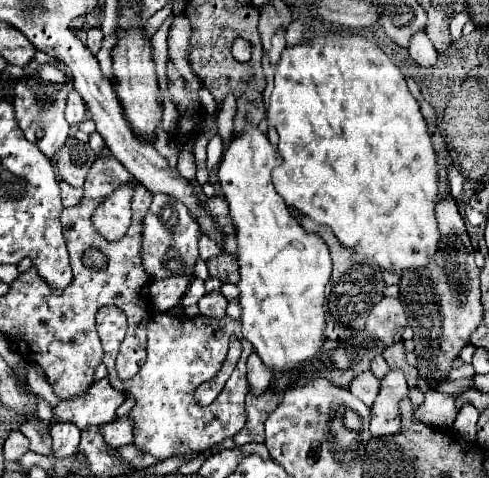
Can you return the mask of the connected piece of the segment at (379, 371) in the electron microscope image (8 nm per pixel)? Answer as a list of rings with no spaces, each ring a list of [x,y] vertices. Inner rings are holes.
[[[376,355],[374,359],[372,359],[372,363],[370,363],[370,371],[378,377],[378,379],[382,379],[386,373],[388,373],[388,365],[386,365],[386,361],[384,361],[384,357],[382,355]]]

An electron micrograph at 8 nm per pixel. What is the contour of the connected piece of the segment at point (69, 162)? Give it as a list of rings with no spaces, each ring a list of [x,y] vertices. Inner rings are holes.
[[[70,137],[56,157],[60,179],[72,187],[82,187],[84,177],[90,165],[94,163],[94,159],[96,159],[96,153],[88,147],[88,143],[80,143],[78,139]]]

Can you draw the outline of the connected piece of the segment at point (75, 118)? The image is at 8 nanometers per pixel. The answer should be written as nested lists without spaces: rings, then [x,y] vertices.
[[[70,91],[68,95],[68,105],[66,105],[66,121],[70,125],[78,125],[86,119],[86,105],[78,91]]]

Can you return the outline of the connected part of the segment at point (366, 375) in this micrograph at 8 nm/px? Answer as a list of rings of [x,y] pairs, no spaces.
[[[364,371],[364,373],[356,375],[356,377],[350,381],[348,391],[370,407],[370,405],[374,403],[374,399],[376,399],[378,387],[380,387],[380,381],[378,381],[370,371]]]

